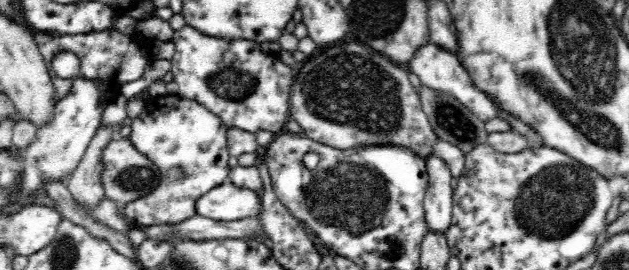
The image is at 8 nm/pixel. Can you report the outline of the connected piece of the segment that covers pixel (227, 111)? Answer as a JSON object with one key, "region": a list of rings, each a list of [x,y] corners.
{"region":[[[188,24],[176,30],[171,41],[175,44],[171,71],[173,81],[178,84],[178,95],[194,100],[214,112],[227,127],[237,127],[250,133],[256,133],[258,129],[265,129],[274,134],[286,130],[290,119],[289,91],[296,71],[282,62],[275,53],[262,51],[261,43],[247,39],[226,40],[212,37]]]}

